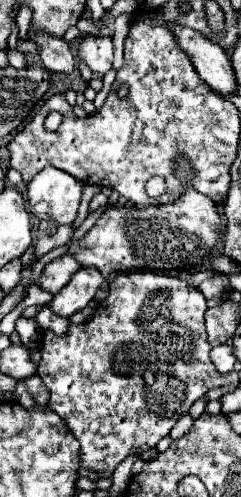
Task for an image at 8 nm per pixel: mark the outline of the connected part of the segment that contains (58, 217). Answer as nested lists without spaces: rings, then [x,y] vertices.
[[[45,167],[27,185],[31,211],[39,219],[53,219],[59,225],[71,225],[77,217],[83,185],[69,173]]]

